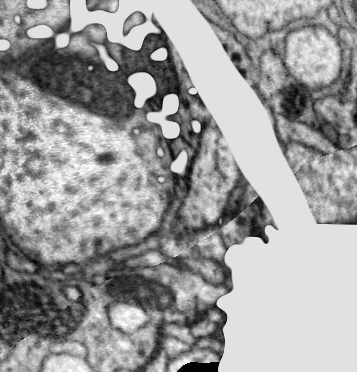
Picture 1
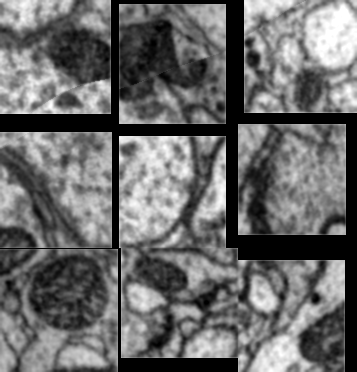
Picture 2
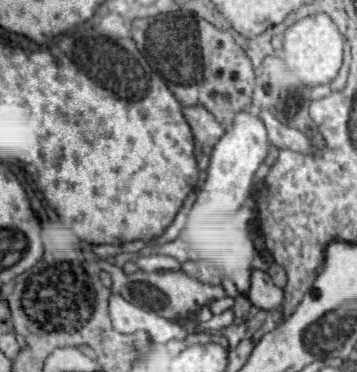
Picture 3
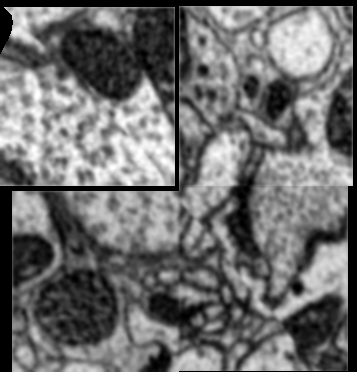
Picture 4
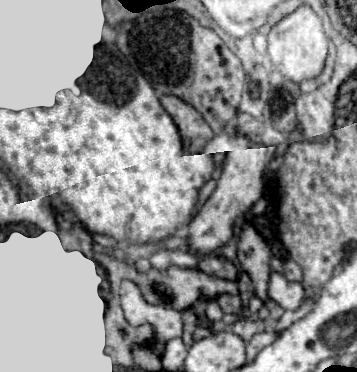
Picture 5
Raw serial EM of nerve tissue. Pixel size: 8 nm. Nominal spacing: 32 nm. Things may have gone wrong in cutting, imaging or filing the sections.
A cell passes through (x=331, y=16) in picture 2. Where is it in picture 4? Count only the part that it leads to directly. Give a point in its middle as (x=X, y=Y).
(x=302, y=44)

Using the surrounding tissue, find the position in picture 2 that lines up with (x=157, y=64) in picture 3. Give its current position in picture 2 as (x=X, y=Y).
(x=132, y=74)

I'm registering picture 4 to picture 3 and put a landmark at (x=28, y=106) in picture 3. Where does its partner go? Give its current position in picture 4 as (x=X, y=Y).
(x=30, y=119)

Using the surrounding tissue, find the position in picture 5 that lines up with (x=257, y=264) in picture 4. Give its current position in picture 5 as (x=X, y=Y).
(x=288, y=269)

